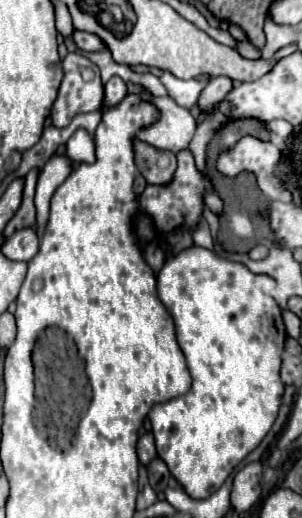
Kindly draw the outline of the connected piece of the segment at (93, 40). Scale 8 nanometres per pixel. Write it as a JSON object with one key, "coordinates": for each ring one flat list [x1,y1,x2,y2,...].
{"coordinates":[[74,32,74,42,84,52,106,50,104,42,100,42,100,38,96,38,96,34,92,34,92,32]]}

